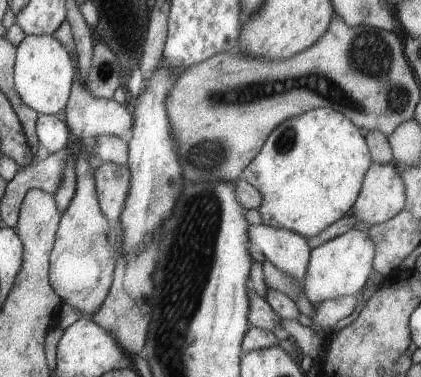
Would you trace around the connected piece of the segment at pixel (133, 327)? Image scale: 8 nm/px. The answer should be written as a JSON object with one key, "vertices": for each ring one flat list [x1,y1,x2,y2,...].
{"vertices":[[121,253,117,259,116,279,113,280,109,296,89,318,113,333,126,353,140,354,146,343,151,314,141,316,138,304,124,289,124,274,127,255]]}

